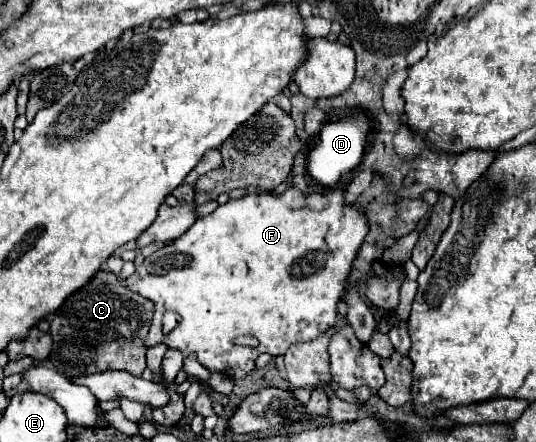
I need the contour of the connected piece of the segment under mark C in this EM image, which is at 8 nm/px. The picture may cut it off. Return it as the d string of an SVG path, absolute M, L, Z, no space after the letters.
M98 271L86 287L68 297L68 301L64 301L64 305L52 315L50 335L54 347L48 359L64 377L112 371L118 369L118 363L126 363L126 371L144 371L142 337L146 337L150 323L152 303L132 293L114 273Z

